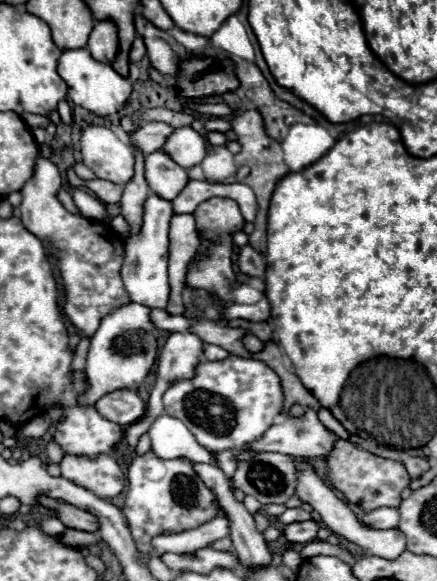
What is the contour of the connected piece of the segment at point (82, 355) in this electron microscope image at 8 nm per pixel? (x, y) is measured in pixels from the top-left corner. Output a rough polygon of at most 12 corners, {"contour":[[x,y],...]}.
{"contour":[[88,338],[74,350],[72,372],[84,372]]}

